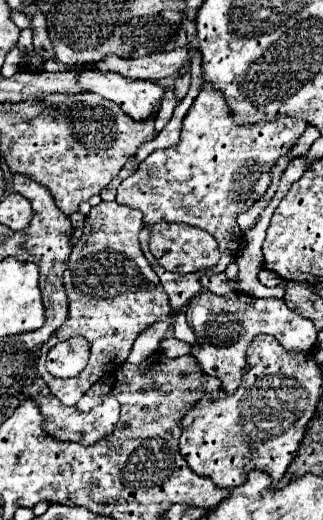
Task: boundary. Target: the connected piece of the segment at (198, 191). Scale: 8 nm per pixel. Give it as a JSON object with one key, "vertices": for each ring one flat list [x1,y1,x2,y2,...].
{"vertices":[[204,87,184,117,180,141,174,147,154,151,148,159,144,159,138,165,138,169,120,183,116,201,142,211,142,219,146,221,146,225,154,225,158,221,186,223,212,233,212,237,220,241,222,259,216,267,206,269,206,274,222,273,236,259,240,249,240,229,236,217,242,211,248,211,264,195,264,191,272,181,270,177,272,167,280,157,288,153,288,149,298,141,298,137,304,131,306,127,304,123,300,123,300,119,288,119,288,117,274,119,272,123,262,123,254,127,238,127,220,91,212,91,210,87]]}

